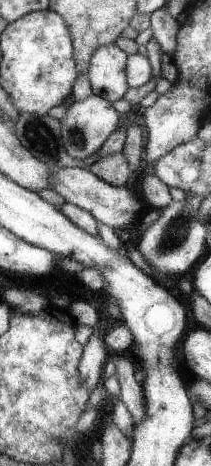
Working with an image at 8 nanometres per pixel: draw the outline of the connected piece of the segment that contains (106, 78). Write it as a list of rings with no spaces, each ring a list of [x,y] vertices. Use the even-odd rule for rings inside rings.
[[[116,43],[100,46],[92,56],[87,76],[94,88],[94,94],[115,102],[128,93],[129,83],[126,70],[129,55]]]

